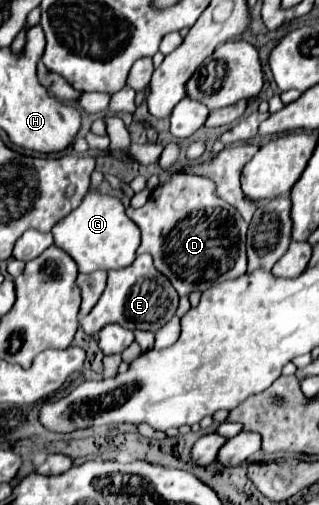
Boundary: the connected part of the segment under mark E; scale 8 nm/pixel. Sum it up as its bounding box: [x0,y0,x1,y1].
[81,254,179,334]

